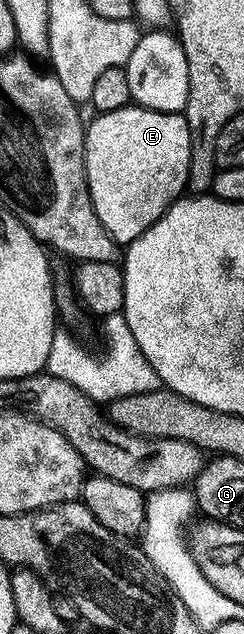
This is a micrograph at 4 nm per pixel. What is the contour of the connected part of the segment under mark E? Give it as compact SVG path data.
M129 106L101 112L84 134L84 165L94 210L104 229L121 246L137 240L171 204L181 199L190 170L191 132L187 119L179 112L156 112L152 108Z

